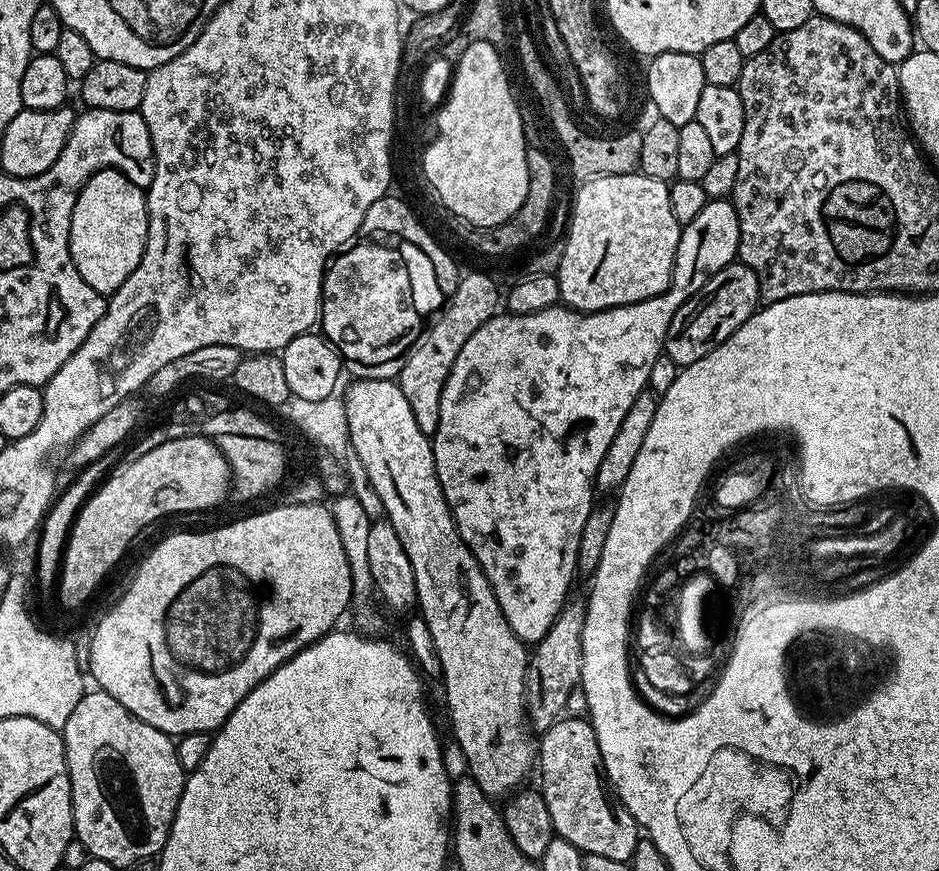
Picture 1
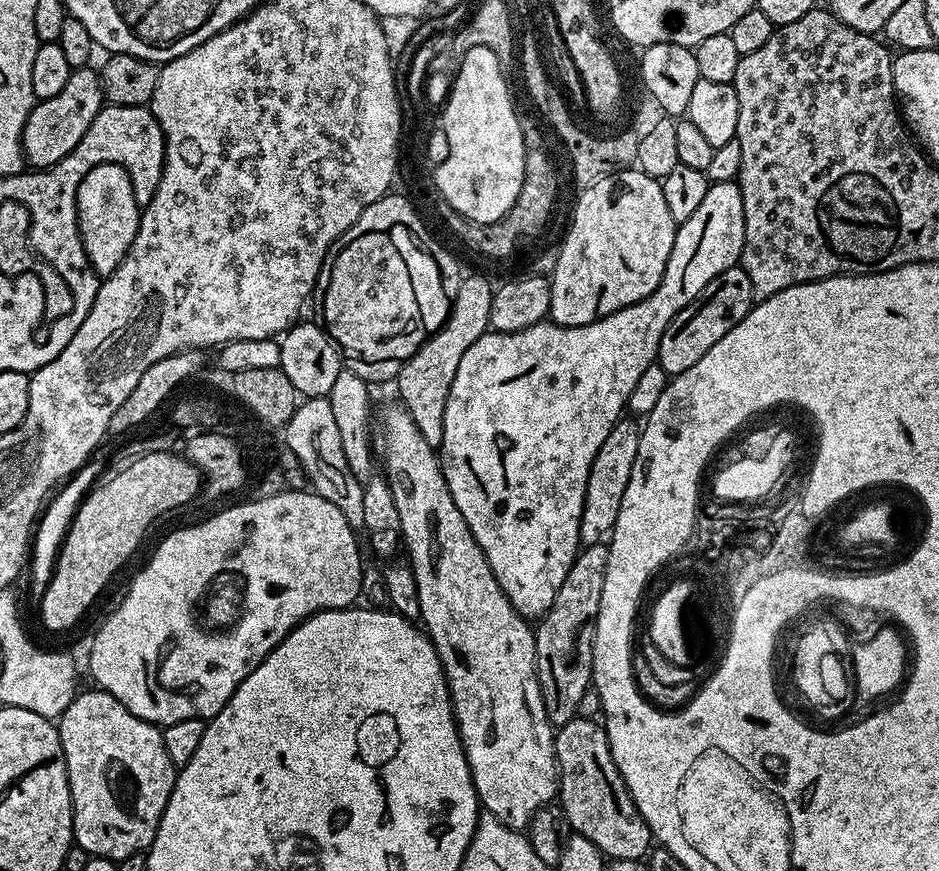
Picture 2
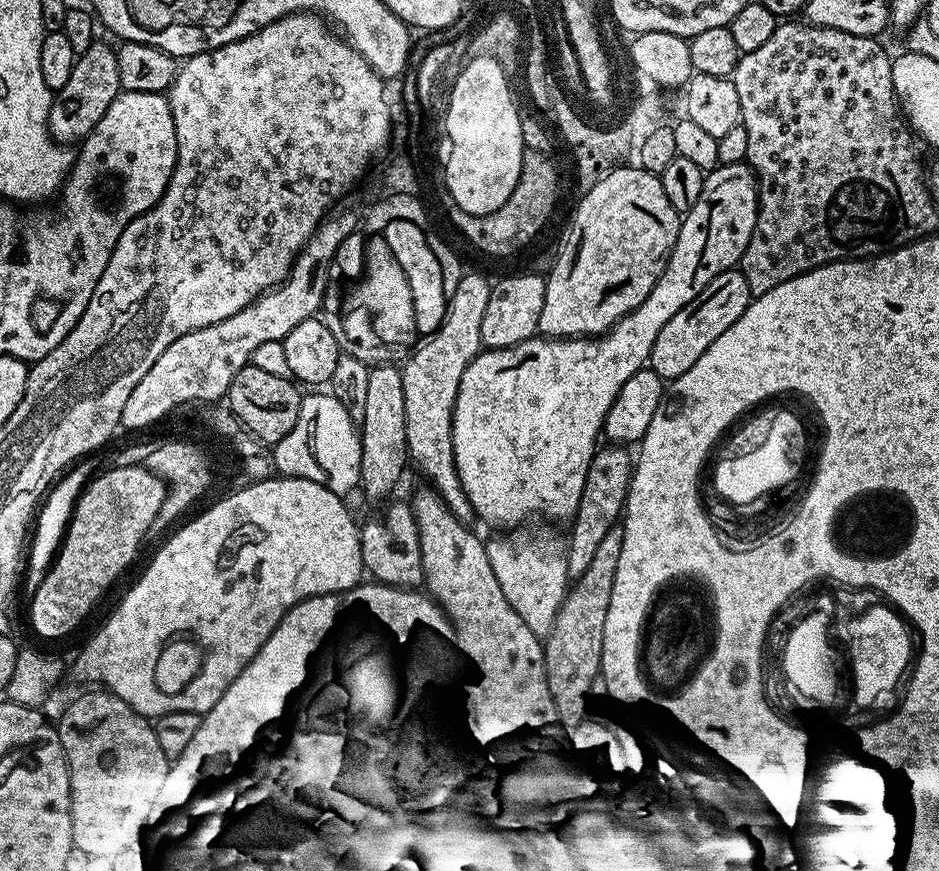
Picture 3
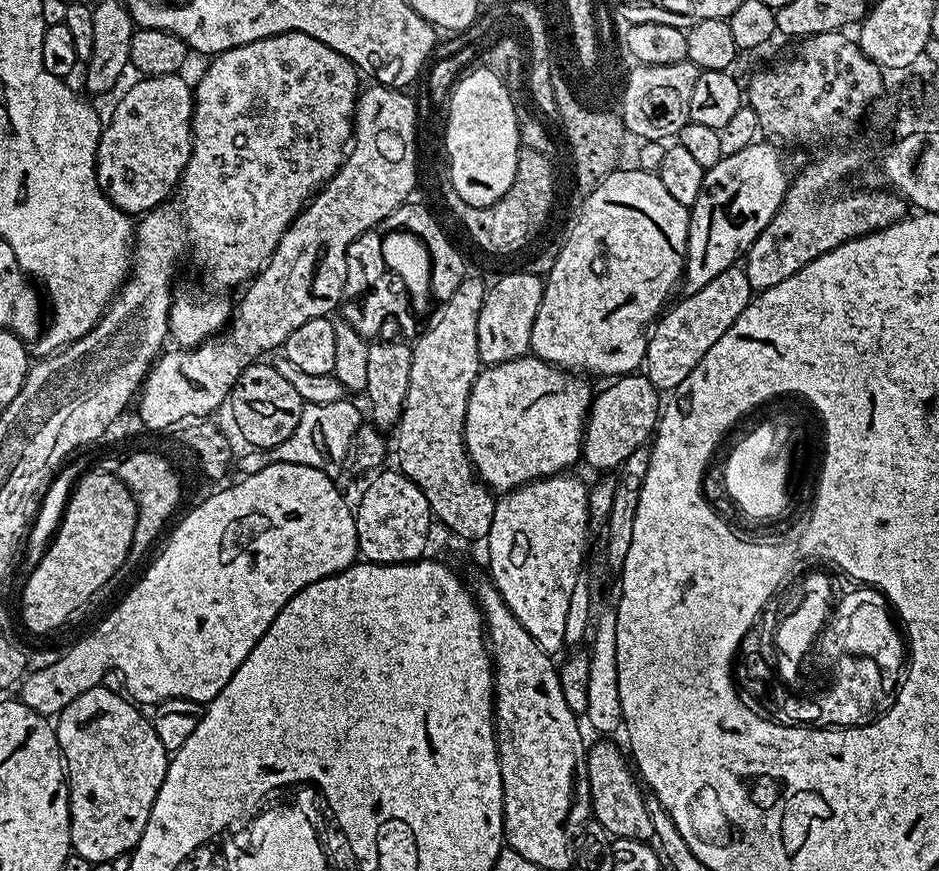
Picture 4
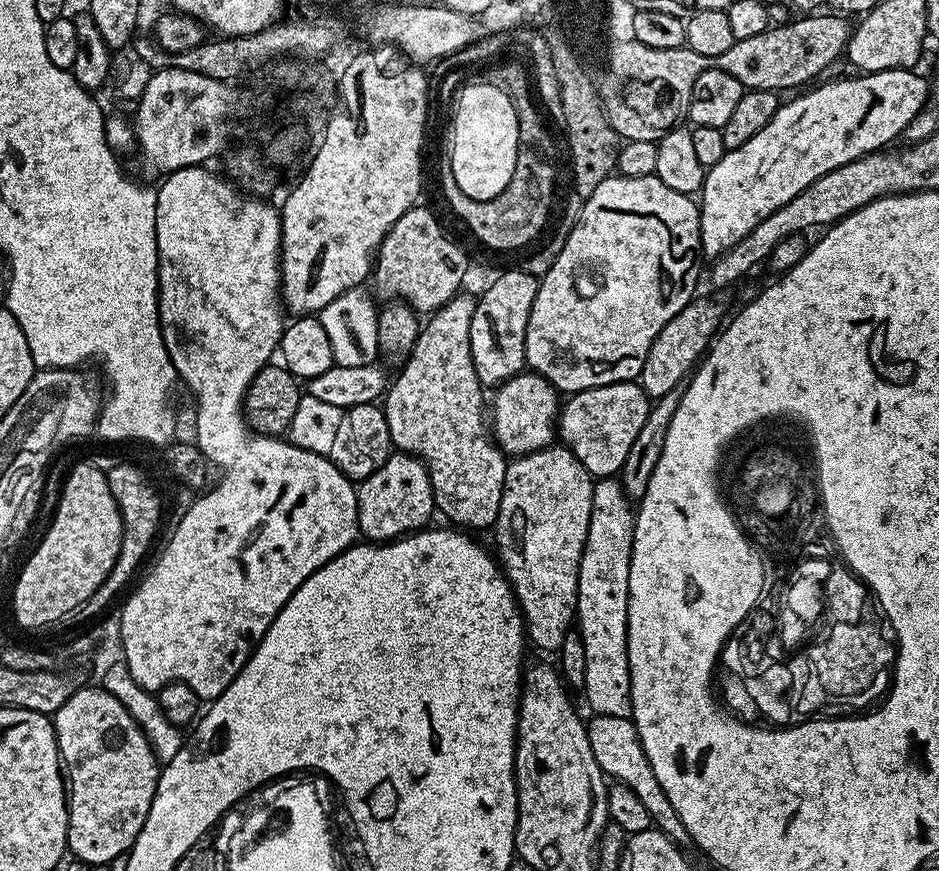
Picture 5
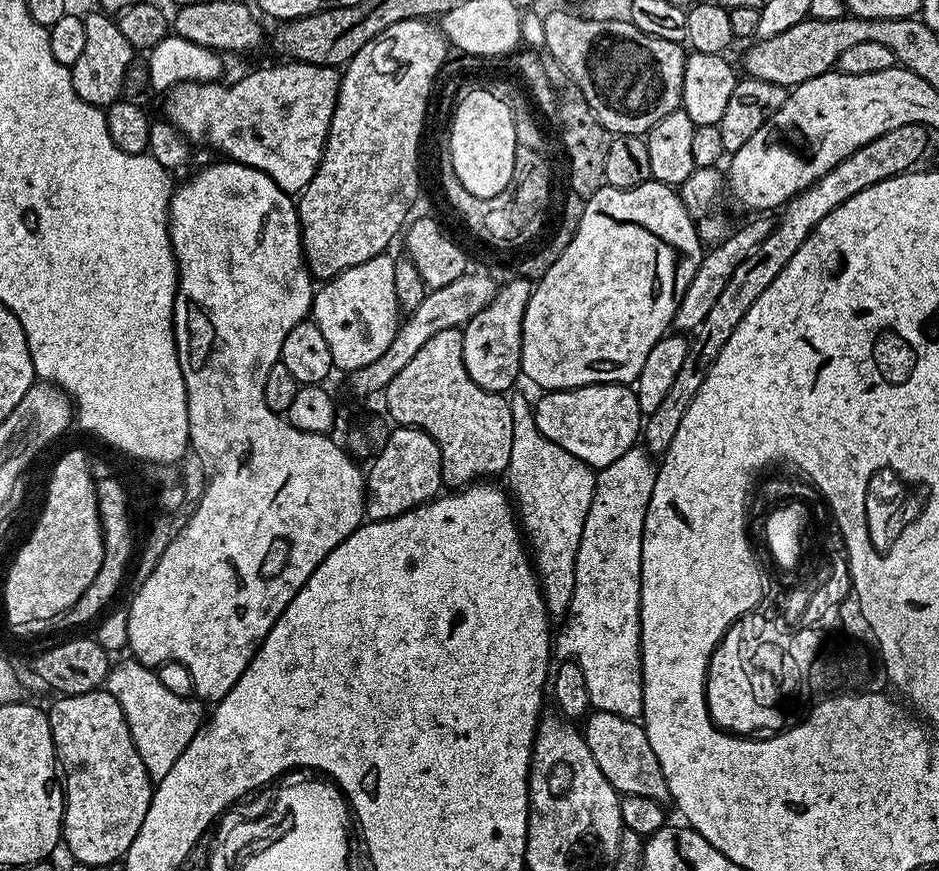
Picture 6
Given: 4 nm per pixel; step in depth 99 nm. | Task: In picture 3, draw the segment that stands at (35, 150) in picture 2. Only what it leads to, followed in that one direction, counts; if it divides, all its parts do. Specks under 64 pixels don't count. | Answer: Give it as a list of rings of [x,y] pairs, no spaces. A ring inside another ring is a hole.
[[[94,42],[90,50],[76,57],[74,70],[70,70],[70,79],[62,86],[59,94],[53,95],[52,105],[48,111],[48,132],[57,144],[75,145],[98,126],[98,118],[110,110],[110,102],[114,102],[122,89],[118,78],[118,58],[113,45]]]

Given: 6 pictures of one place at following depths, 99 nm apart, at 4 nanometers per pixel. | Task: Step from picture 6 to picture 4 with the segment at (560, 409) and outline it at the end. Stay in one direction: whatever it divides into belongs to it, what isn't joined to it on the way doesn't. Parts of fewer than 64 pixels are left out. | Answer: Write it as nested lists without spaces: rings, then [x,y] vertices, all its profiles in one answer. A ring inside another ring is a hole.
[[[629,374],[613,379],[609,384],[612,384],[609,388],[595,393],[582,441],[583,463],[597,468],[600,474],[619,469],[620,463],[630,458],[634,450],[645,447],[653,439],[662,407],[661,393],[648,381],[647,375]]]

